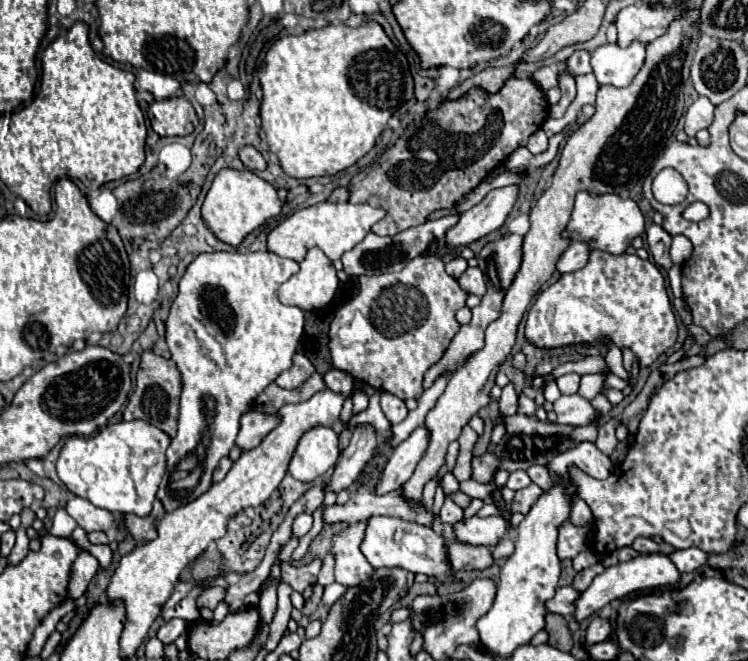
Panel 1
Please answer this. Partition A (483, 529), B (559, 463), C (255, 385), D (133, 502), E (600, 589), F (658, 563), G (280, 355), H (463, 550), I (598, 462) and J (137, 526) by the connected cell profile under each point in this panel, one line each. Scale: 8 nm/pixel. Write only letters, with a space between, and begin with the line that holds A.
A
B I
C G
D
E F
H
J

